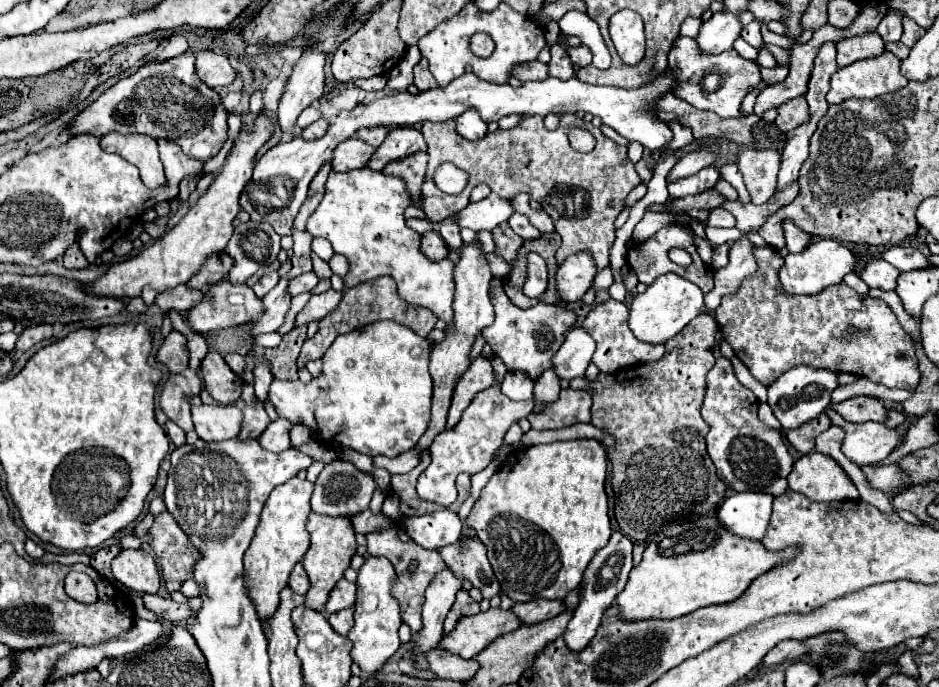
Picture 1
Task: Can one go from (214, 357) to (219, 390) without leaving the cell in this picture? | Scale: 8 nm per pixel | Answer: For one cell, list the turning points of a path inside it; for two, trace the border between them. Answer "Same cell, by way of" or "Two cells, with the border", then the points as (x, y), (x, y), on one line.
Same cell, by way of (220, 374)

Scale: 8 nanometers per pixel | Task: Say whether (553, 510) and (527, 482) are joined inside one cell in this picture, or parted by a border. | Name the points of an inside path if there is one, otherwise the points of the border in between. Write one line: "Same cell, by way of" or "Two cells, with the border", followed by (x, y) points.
Same cell, by way of (538, 486)

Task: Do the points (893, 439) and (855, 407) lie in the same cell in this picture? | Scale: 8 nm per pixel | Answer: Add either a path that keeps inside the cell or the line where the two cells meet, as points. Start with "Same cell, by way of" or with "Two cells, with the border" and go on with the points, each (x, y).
Two cells, with the border (831, 406), (846, 422), (856, 424), (869, 421), (884, 423)

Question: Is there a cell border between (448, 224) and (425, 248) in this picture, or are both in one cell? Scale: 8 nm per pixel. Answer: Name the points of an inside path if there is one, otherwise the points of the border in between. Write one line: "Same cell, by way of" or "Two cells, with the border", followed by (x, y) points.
Two cells, with the border (439, 233), (439, 235), (442, 237), (442, 240), (444, 240), (447, 251), (449, 253)

